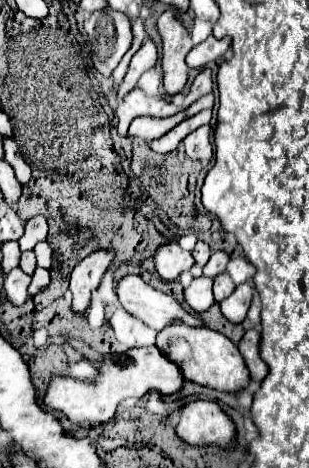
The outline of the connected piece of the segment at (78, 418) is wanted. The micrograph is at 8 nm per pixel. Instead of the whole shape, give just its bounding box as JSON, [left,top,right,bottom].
[43,346,183,422]

